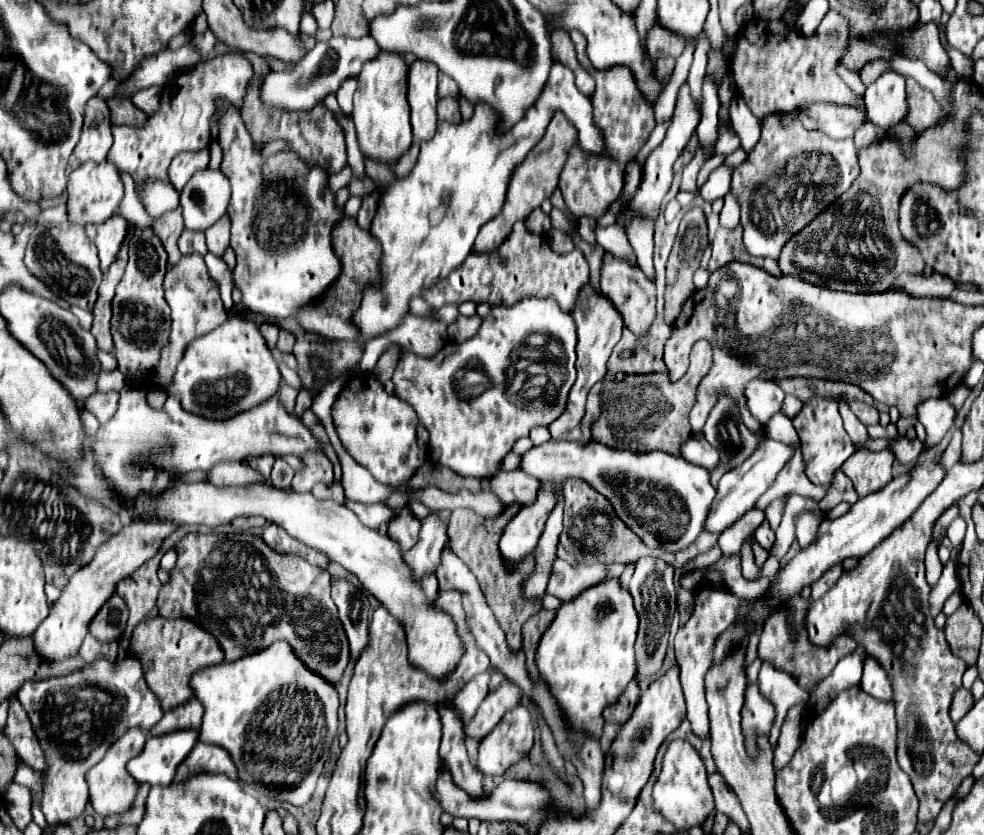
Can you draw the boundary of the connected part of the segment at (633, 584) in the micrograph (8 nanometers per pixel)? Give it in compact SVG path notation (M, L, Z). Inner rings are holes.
M642 558L636 562L636 570L630 580L630 594L634 598L634 606L640 618L636 638L636 676L634 676L636 682L640 682L650 674L658 674L662 668L668 644L668 630L676 612L676 590L672 586L672 580L674 580L674 566L662 558ZM650 574L660 574L666 586L646 586L646 576Z

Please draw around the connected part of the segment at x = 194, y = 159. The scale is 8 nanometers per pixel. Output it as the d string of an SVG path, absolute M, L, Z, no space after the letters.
M206 148L198 150L198 152L180 152L168 168L168 174L170 174L174 188L182 190L184 184L190 180L190 176L196 170L208 166L208 160L210 160L210 152Z

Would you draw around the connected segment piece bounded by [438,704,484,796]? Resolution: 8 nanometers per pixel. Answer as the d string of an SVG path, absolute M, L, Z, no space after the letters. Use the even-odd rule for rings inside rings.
M440 704L438 706L440 720L442 720L442 744L440 744L440 758L444 760L446 770L450 772L456 786L464 788L472 796L484 794L482 774L470 764L466 744L464 744L464 724L452 712L452 708Z

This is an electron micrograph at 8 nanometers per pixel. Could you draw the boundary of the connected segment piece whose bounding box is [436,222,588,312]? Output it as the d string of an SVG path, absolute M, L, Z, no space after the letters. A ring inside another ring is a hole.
M516 222L506 242L490 254L470 254L462 266L458 266L448 278L440 280L436 288L444 294L444 302L462 304L466 300L490 302L494 306L512 306L528 296L554 298L566 312L572 310L576 292L588 282L588 262L576 248L574 252L560 256L550 250L544 236L532 234L524 222Z

